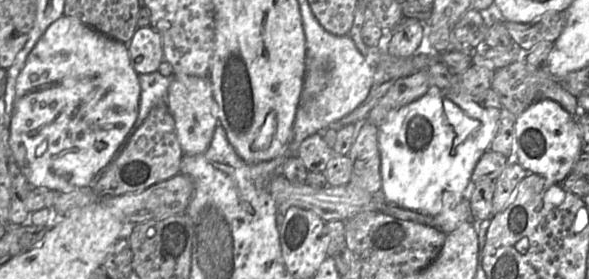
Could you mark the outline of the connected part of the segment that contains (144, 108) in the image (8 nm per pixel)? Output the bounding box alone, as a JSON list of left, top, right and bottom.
[129,71,171,136]

